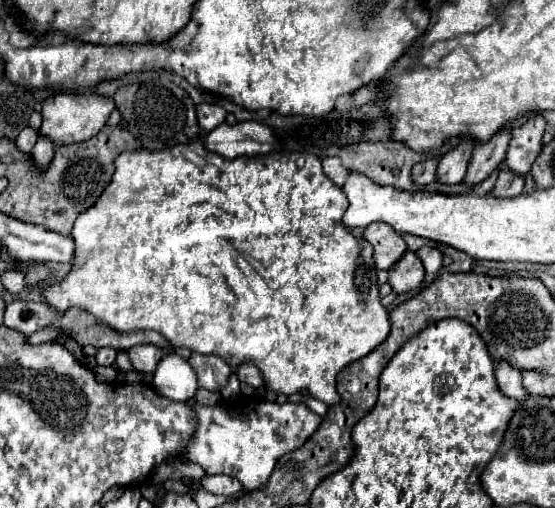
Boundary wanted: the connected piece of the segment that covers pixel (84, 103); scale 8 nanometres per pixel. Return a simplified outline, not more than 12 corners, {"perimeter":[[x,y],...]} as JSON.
{"perimeter":[[102,94],[48,96],[40,134],[56,146],[100,132],[114,100]]}

